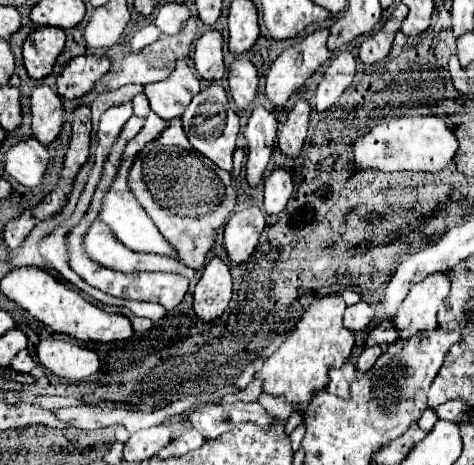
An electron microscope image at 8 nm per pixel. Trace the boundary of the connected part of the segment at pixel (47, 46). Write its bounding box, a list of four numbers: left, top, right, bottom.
[23,27,65,79]

